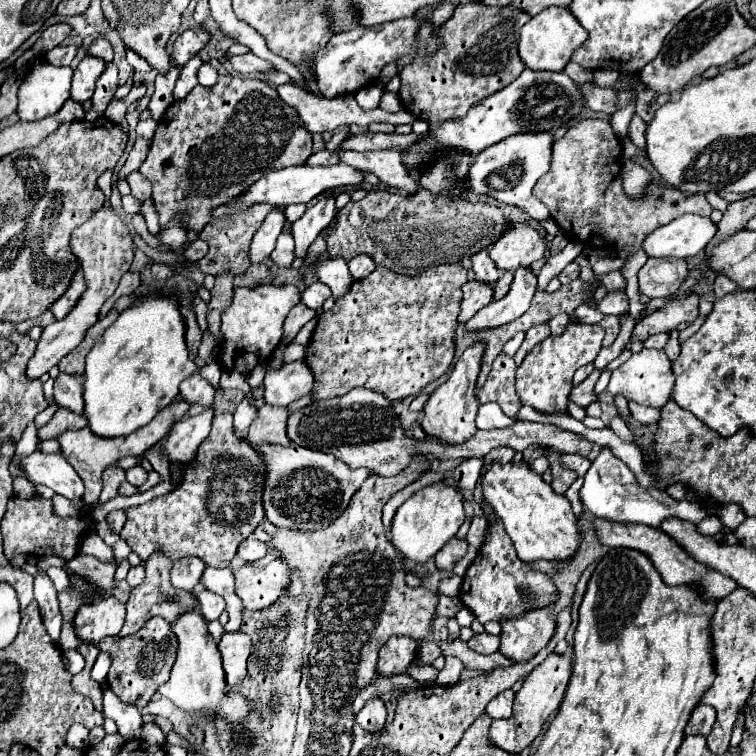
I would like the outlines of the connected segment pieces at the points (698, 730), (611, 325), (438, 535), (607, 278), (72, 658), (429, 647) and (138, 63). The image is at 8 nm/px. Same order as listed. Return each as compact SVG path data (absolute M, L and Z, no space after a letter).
M698 703L690 715L690 721L686 725L688 735L708 735L712 731L712 725L716 721L716 711L708 705Z
M604 317L602 323L600 323L602 329L605 331L605 337L602 342L603 347L610 347L616 341L618 333L620 333L620 319L619 317Z
M448 481L426 485L410 495L396 511L390 531L392 545L402 551L408 561L426 563L458 533L464 519L464 495L456 487L452 487Z
M612 271L608 275L602 275L602 285L608 291L616 291L616 289L624 289L626 287L626 281L624 281L624 277L622 277L620 271Z
M65 650L62 654L69 672L80 672L84 668L85 661L78 650Z
M422 641L422 649L420 649L420 663L432 665L432 661L434 661L436 657L442 657L442 649L440 649L436 643Z
M126 49L126 61L128 61L136 71L140 71L140 73L148 73L148 71L150 71L150 65L148 65L138 53L134 53L132 49Z

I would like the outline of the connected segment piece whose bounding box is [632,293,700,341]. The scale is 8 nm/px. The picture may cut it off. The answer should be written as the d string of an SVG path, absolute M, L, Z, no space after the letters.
M692 293L686 301L676 301L676 303L668 303L662 309L658 309L656 313L644 317L642 321L636 323L632 339L640 339L644 341L646 337L660 333L660 331L672 331L676 329L680 323L690 323L698 317L698 295Z

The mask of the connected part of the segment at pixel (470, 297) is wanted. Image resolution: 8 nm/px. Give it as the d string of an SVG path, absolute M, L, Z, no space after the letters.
M470 281L462 287L462 305L460 305L460 315L458 321L466 323L468 319L472 319L482 307L486 307L493 299L493 288L478 281Z

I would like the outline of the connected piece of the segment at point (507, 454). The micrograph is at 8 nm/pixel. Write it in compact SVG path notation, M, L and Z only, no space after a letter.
M500 447L500 449L492 449L492 453L488 453L482 459L482 469L480 469L480 477L484 475L484 469L488 469L488 465L492 465L492 461L500 461L502 465L508 463L514 457L514 449L510 447Z

